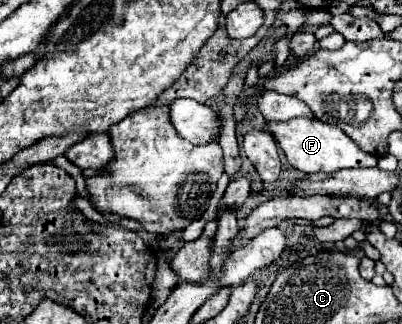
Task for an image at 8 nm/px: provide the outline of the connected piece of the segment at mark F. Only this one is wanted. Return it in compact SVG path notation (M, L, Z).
M292 118L286 122L266 122L266 130L276 138L292 168L304 174L336 172L342 168L376 166L376 156L362 152L338 126L330 126L316 118Z

